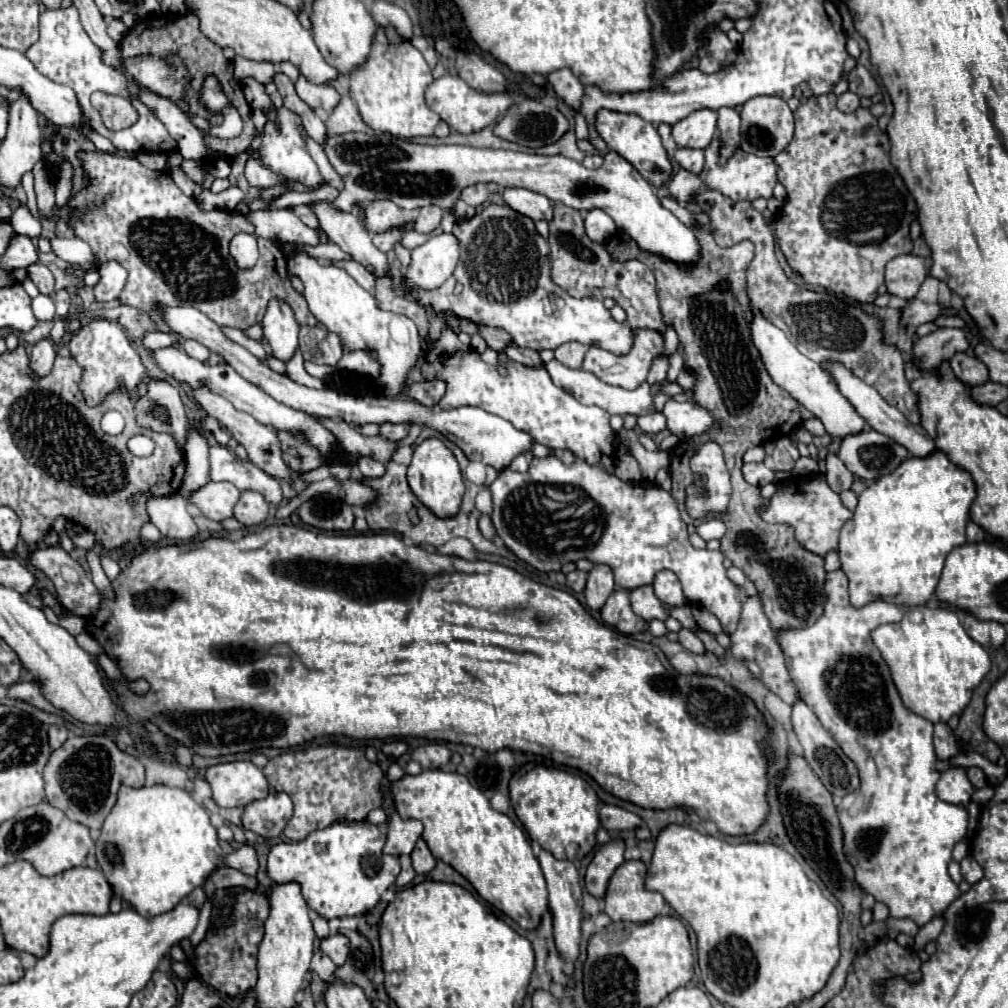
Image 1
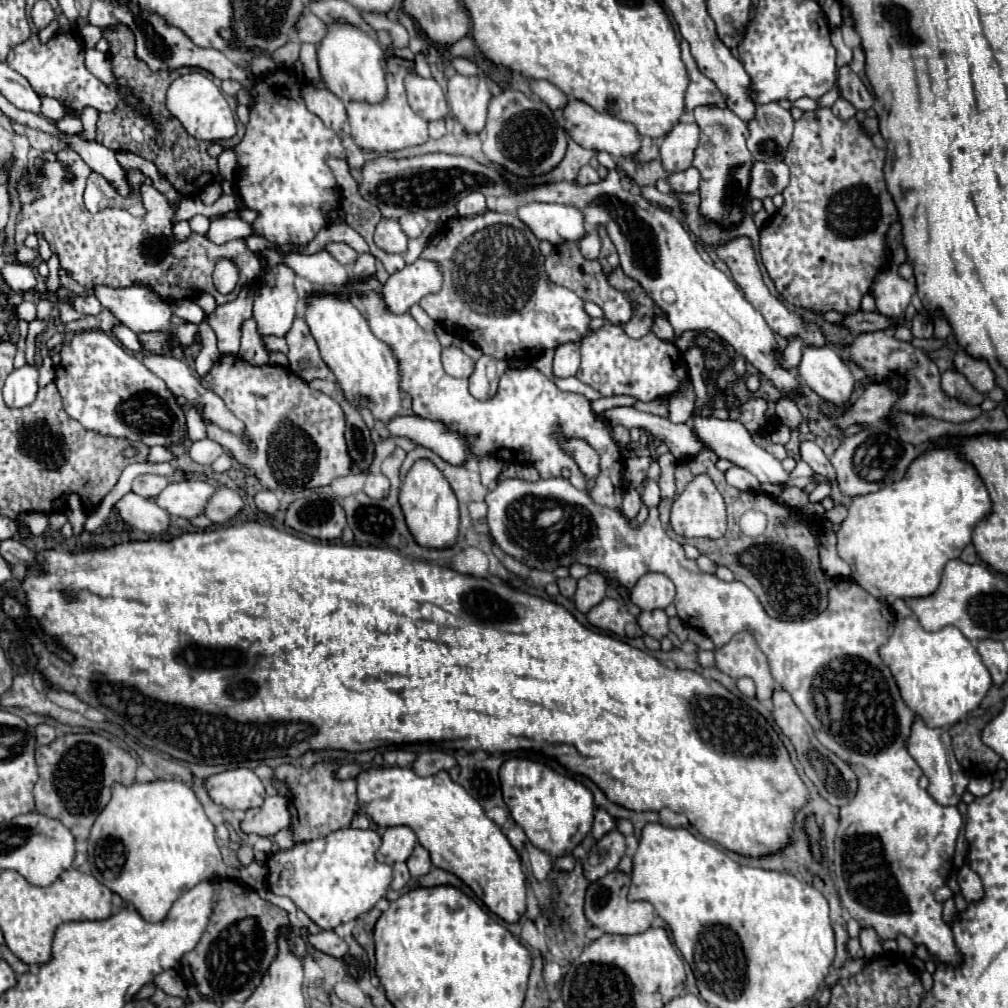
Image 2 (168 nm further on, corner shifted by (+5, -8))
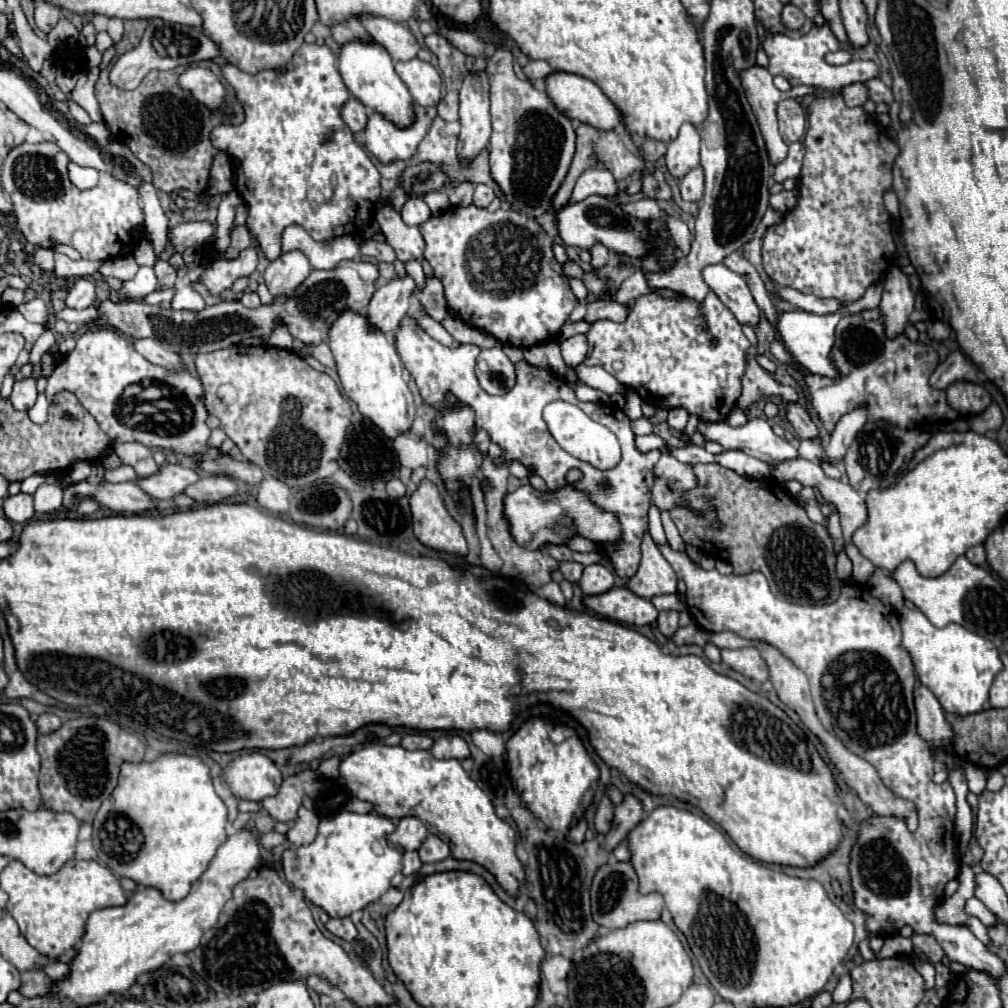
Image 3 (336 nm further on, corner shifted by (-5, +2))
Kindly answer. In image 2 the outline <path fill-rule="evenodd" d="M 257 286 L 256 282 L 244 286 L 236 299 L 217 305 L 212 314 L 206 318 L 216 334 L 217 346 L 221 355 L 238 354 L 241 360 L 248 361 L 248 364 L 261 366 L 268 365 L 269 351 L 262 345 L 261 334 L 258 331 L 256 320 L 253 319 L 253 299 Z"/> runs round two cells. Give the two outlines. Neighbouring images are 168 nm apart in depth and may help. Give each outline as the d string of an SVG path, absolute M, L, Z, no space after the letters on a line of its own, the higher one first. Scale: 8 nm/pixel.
M258 283L244 286L238 297L228 303L216 306L207 321L216 334L217 346L221 355L236 355L240 348L240 327L246 319L253 317L253 299Z
M253 317L246 319L240 327L241 341L238 355L248 364L261 366L268 365L268 350L262 345L261 334L258 331L256 320Z

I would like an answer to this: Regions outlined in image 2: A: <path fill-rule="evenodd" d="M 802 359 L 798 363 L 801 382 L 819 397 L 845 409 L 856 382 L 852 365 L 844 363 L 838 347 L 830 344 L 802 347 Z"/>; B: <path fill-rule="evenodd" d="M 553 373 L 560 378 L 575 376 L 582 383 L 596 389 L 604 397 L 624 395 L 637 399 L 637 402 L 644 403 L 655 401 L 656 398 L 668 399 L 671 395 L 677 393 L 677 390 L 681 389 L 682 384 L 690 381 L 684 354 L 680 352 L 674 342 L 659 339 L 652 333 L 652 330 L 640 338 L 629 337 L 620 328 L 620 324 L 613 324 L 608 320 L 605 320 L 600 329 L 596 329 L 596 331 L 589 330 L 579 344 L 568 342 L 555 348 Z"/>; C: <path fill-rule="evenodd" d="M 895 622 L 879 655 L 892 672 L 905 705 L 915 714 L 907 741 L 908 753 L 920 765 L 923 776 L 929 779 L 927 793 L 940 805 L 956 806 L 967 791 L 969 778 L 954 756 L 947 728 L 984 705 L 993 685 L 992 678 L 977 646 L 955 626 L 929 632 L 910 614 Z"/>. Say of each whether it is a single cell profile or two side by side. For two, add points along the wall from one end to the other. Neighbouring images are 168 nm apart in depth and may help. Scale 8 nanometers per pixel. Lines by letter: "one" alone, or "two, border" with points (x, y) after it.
A: one
B: two, border (579, 344), (580, 363), (575, 376)
C: two, border (915, 715), (917, 714), (929, 726), (946, 728)

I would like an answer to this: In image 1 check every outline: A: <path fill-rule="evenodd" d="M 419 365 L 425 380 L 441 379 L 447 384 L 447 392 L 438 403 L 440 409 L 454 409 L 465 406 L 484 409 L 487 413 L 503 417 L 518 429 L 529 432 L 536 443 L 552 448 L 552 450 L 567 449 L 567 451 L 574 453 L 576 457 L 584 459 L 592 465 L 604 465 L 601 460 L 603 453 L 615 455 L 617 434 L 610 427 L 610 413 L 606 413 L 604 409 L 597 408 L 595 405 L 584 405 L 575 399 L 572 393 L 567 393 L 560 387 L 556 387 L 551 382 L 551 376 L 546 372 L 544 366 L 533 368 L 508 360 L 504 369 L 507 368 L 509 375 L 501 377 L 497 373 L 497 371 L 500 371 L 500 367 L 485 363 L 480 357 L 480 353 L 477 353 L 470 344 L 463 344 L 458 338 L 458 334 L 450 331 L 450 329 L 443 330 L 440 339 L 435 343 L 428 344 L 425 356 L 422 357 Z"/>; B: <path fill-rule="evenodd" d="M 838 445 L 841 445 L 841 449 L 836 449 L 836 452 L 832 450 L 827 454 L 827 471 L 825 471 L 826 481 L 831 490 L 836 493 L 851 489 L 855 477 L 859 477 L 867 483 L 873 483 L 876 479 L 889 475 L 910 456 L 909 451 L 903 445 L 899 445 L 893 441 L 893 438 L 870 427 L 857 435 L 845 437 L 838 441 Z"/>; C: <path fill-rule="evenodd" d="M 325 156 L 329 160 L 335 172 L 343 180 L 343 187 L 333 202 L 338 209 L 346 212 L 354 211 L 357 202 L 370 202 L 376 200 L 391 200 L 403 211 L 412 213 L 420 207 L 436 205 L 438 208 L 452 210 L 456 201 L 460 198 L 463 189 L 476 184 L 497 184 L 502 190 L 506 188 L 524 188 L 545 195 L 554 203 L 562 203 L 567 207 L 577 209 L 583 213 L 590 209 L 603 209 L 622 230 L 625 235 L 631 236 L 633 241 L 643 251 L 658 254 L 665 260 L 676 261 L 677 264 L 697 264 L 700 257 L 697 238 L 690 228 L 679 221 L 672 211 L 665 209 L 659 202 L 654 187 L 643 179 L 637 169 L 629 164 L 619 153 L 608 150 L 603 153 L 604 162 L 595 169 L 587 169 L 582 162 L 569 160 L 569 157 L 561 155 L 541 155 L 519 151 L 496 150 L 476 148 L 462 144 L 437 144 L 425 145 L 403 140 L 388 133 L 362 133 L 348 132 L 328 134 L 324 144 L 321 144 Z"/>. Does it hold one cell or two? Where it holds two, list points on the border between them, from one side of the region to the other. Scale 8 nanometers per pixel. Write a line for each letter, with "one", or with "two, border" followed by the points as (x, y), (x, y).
A: one
B: two, border (836, 451), (838, 458), (855, 476)
C: one

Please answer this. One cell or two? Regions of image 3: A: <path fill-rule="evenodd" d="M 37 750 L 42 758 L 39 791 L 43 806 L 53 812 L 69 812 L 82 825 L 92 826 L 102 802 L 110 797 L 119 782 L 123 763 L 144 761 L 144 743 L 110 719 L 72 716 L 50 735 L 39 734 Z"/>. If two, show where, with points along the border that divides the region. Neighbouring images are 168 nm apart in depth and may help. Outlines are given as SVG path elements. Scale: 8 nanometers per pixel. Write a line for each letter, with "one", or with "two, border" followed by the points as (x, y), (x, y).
A: one

